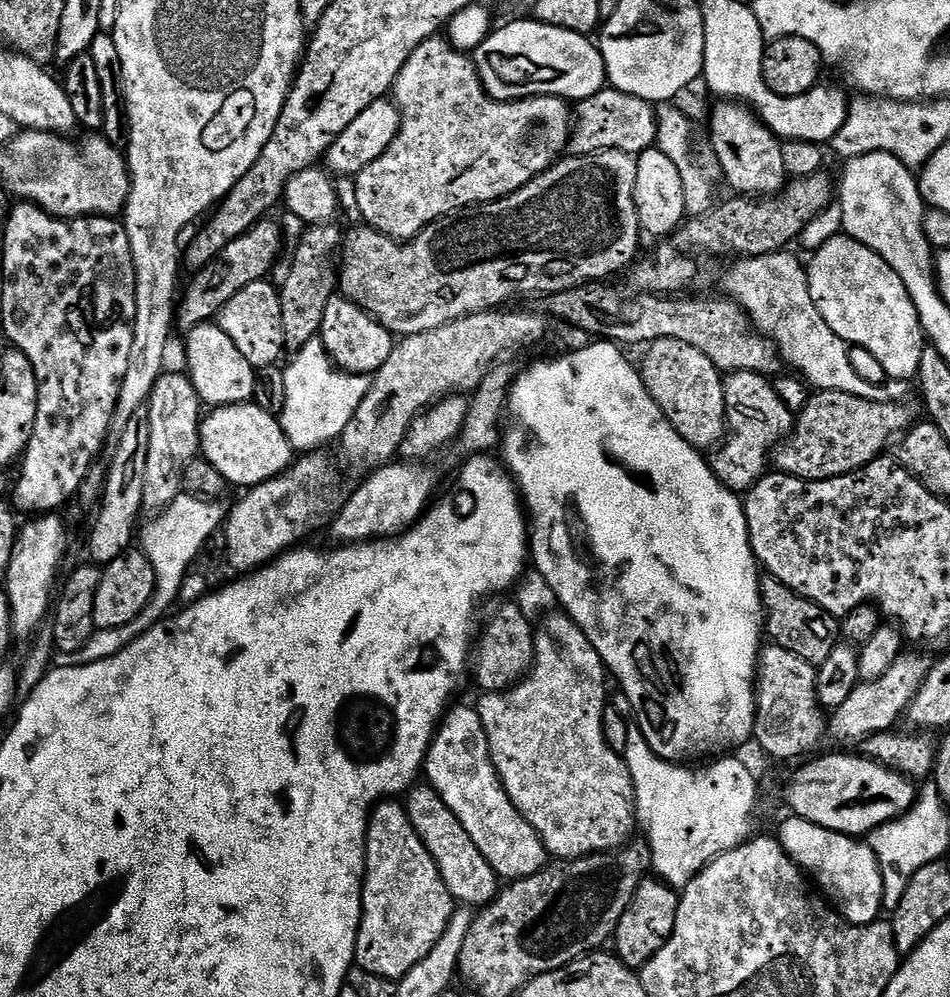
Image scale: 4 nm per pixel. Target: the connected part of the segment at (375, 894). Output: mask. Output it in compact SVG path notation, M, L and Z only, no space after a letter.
M385 798L372 809L368 817L366 834L366 866L364 867L364 909L360 919L360 929L356 939L355 963L372 975L384 976L388 980L399 981L406 975L442 938L454 911L454 901L442 874L430 858L430 850L418 838L408 817L407 807L399 799Z

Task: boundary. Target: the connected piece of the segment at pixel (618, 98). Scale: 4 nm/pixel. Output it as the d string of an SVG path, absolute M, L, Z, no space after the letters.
M606 86L589 100L579 101L574 108L574 127L570 132L570 148L577 156L618 150L639 154L657 143L657 109L649 101L634 98Z

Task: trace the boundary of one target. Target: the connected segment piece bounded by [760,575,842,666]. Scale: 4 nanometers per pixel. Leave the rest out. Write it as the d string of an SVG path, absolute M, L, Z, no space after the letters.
M765 575L760 581L760 601L764 604L764 627L766 636L771 643L782 646L798 658L819 666L826 662L830 650L841 643L840 620L831 616L822 606L805 596L797 596L790 586L778 582L774 577Z

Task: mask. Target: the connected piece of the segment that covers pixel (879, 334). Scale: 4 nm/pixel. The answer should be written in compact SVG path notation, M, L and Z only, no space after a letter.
M837 234L813 254L807 269L810 298L838 338L857 349L865 348L892 380L913 379L919 373L926 337L918 310L906 294L902 278L882 257L849 236Z

